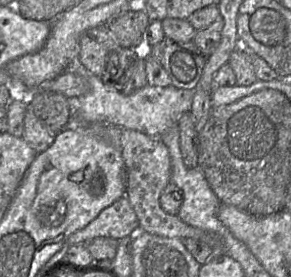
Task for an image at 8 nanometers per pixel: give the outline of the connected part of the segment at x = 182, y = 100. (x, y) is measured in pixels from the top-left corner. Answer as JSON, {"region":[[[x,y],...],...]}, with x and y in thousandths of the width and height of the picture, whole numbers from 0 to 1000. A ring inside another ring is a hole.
{"region":[[[271,220],[244,231],[223,256],[251,256],[292,274],[309,307],[302,336],[237,354],[244,430],[258,415],[285,440],[381,444],[540,495],[584,458],[612,451],[619,422],[656,401],[677,318],[622,321],[591,303],[570,314],[509,303],[447,343],[426,343],[412,329],[361,307],[340,274],[309,264]]]}

